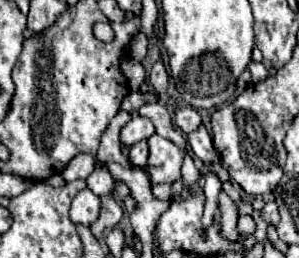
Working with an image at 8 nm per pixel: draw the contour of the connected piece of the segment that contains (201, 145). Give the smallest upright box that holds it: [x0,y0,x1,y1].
[187,125,217,163]

